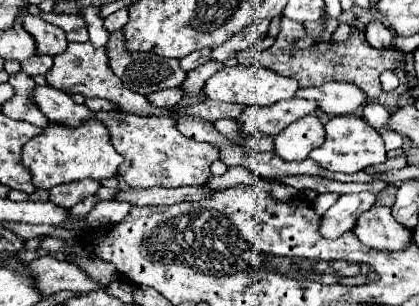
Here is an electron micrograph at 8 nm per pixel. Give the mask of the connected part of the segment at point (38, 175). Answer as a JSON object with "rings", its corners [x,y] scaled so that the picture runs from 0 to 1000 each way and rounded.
{"rings":[[[212,395],[184,422],[131,415],[122,402],[107,415],[103,441],[88,441],[84,454],[69,454],[55,474],[50,507],[55,507],[55,539],[69,552],[88,618],[122,618],[131,605],[198,592],[198,585],[246,592],[274,578],[284,539],[294,533],[294,513],[274,493],[265,467],[260,428],[227,395]]]}

